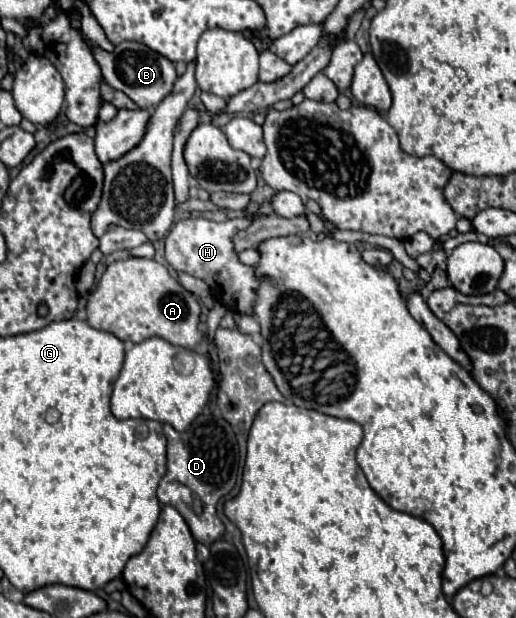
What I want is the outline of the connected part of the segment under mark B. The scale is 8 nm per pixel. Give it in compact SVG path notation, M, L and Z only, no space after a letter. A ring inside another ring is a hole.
M123 41L115 47L113 53L107 53L107 51L99 49L97 45L93 45L91 49L95 53L95 59L97 59L97 63L103 71L107 85L117 89L117 91L123 91L125 95L129 95L141 109L157 107L171 93L173 83L177 79L175 67L169 59L155 53L147 45L137 43L137 41Z

